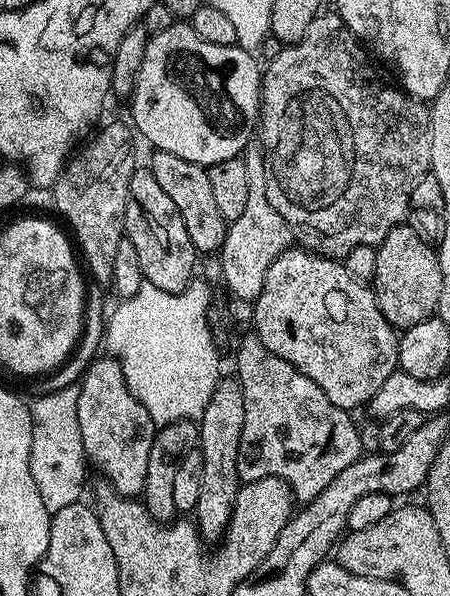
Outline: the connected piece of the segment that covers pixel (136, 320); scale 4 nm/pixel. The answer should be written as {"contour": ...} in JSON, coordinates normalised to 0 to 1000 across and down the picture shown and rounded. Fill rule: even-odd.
{"contour":[[[429,470],[411,487],[389,493],[360,490],[360,483],[342,483],[342,477],[320,471],[298,497],[269,502],[258,512],[233,539],[231,584],[271,617],[284,656],[316,685],[324,685],[324,691],[333,691],[333,705],[351,718],[393,701],[440,705],[458,678],[467,678],[467,664],[493,633],[489,601],[471,576],[473,555],[462,545],[460,477]]]}

